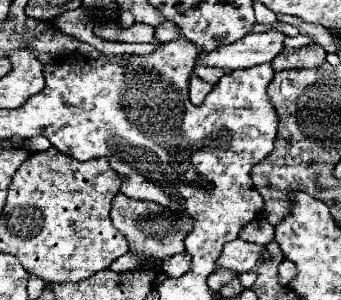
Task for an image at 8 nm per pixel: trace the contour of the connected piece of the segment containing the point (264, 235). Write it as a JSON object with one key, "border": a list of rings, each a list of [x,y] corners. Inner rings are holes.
{"border":[[[258,217],[258,221],[248,223],[248,225],[240,231],[240,237],[242,237],[244,241],[268,245],[268,243],[274,239],[274,227],[272,227],[264,217]]]}

